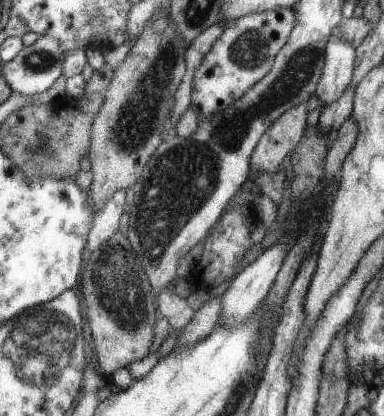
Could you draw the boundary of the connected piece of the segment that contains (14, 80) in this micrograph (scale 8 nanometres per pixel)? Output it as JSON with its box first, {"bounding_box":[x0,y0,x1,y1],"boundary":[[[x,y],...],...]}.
{"bounding_box":[4,36,66,95],"boundary":[[[40,36],[12,62],[4,64],[4,80],[21,95],[40,94],[52,88],[65,75],[66,53],[58,38]]]}

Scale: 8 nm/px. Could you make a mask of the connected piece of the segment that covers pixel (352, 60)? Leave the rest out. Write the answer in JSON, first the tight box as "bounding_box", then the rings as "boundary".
{"bounding_box":[315,33,356,106],"boundary":[[[332,33],[328,38],[327,52],[324,53],[326,64],[315,94],[324,106],[338,102],[351,85],[356,66],[356,49],[338,34]]]}

